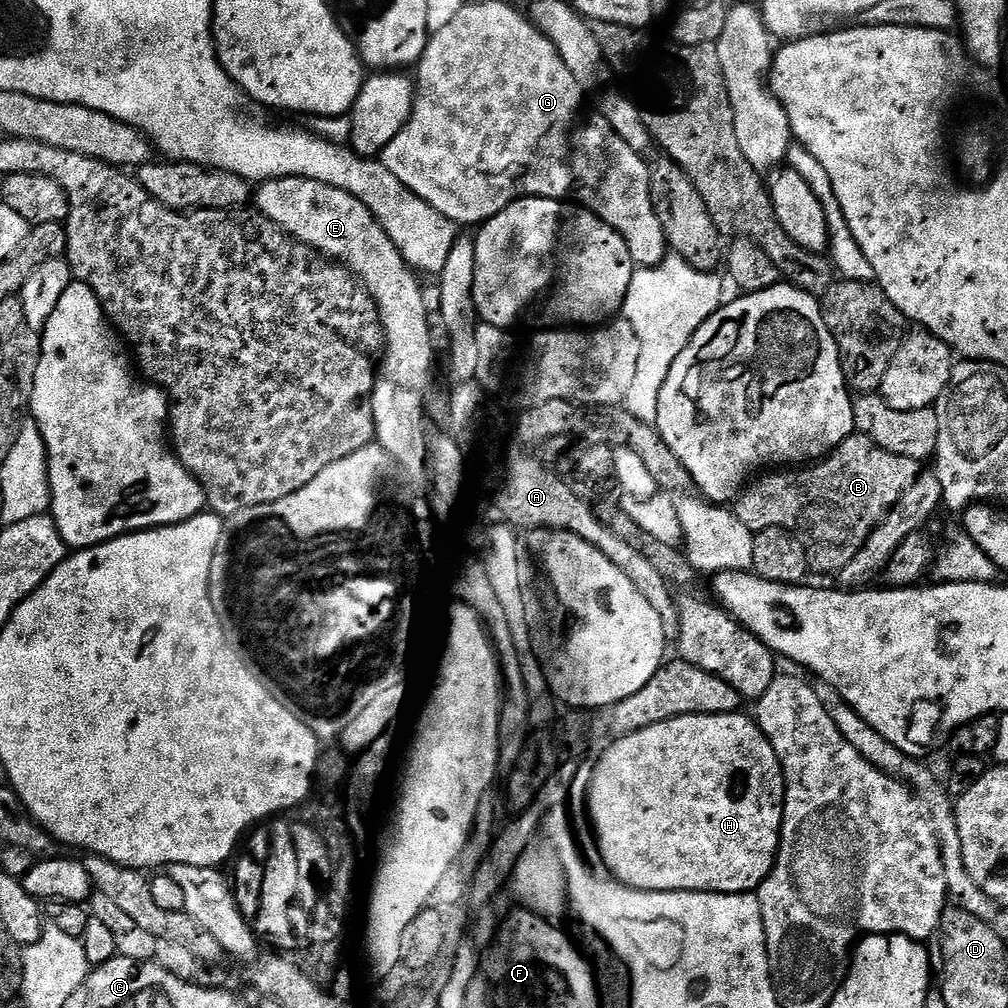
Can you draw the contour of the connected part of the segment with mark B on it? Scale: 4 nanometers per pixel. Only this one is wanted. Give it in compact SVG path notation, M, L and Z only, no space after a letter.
M853 434L823 460L811 466L772 471L764 474L769 476L761 475L745 487L742 495L735 501L734 514L753 534L763 534L771 528L787 528L790 532L803 534L814 545L815 567L820 567L824 572L838 574L846 565L854 562L854 558L866 546L873 532L884 523L889 512L900 503L900 499L920 477L922 468L914 458L902 458L878 446L878 442L868 436Z

